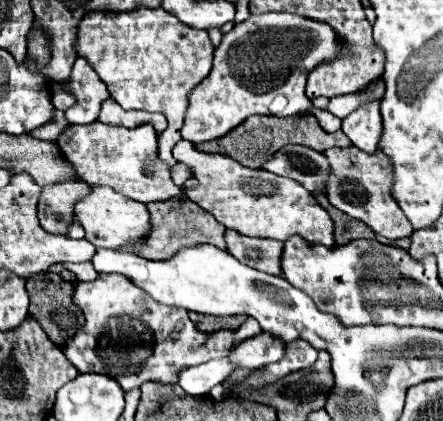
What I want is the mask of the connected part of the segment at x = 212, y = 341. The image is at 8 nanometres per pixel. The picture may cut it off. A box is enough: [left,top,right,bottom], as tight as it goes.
[63,274,263,392]

